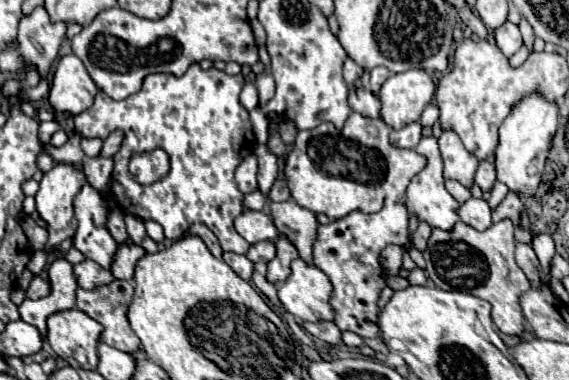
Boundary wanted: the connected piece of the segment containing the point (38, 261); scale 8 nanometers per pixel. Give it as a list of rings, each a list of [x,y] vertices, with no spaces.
[[[56,164],[50,172],[44,174],[42,182],[40,182],[40,190],[36,192],[36,210],[40,214],[42,220],[48,222],[48,242],[44,250],[34,251],[27,268],[34,274],[38,275],[43,271],[50,251],[59,246],[66,240],[66,238],[72,238],[74,232],[76,232],[76,218],[74,218],[74,208],[72,208],[72,198],[76,196],[76,192],[80,190],[80,186],[84,186],[86,182],[86,174],[82,170],[78,170],[76,166],[72,164]]]

